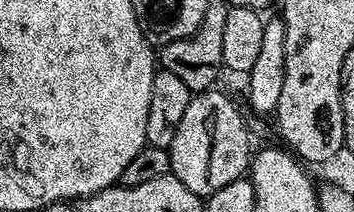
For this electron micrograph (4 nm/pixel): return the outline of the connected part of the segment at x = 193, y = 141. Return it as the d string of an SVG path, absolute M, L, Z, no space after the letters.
M220 89L202 90L194 93L187 104L187 112L183 112L183 120L179 129L175 131L175 140L171 140L168 152L171 156L171 172L191 192L208 196L219 192L223 184L231 184L231 180L242 177L251 165L251 149L249 150L249 130L237 111L237 106L225 94L220 94Z

